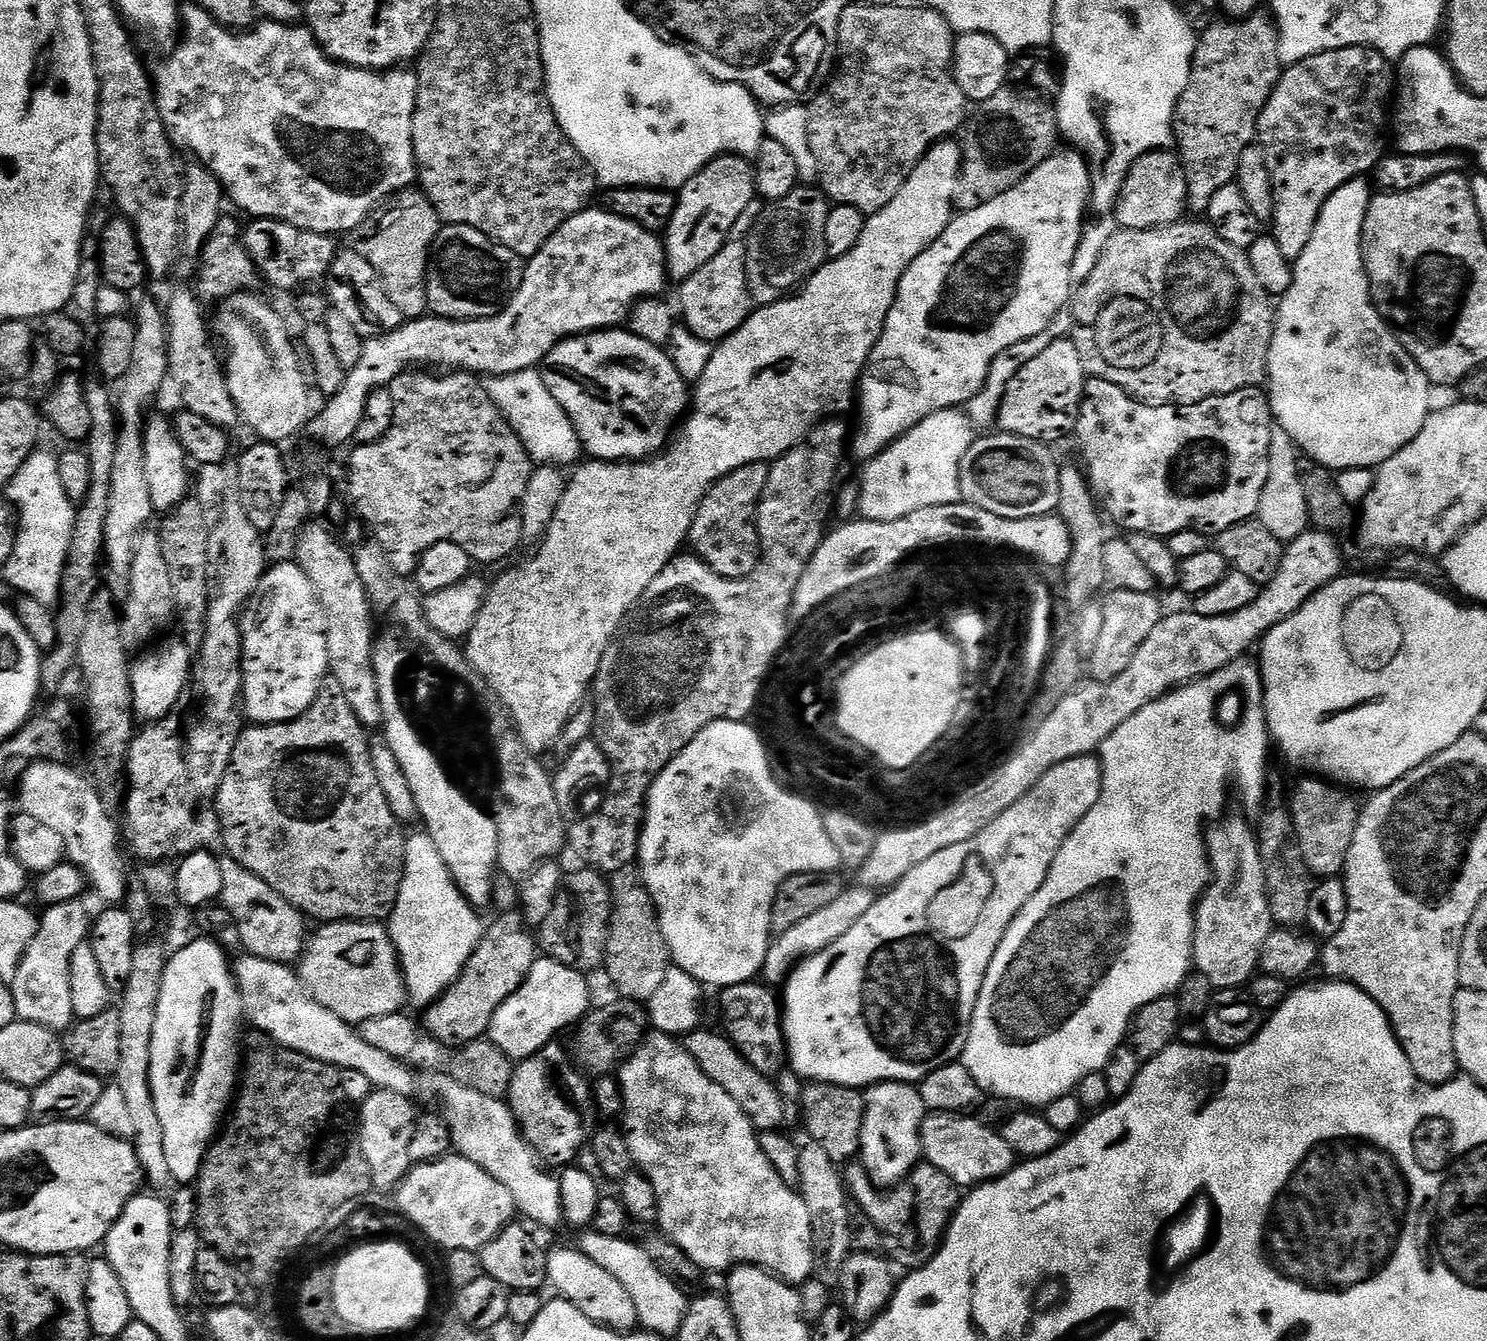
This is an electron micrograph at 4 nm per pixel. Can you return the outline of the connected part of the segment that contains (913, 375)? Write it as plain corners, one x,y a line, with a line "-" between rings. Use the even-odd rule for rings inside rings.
1057,150
1042,162
1042,166
1035,168
1018,186
1006,190
1006,194
998,194
998,198
986,202
986,206
978,206
978,210
960,212
953,215
951,222
946,226
946,230
934,241
928,249
906,270
906,274
900,280
900,285
896,291
896,300
892,303
890,314
884,323
882,334
874,346
874,350
868,359
868,365
860,375
858,385
858,408
860,404
860,429
855,429
850,440
850,452
860,459
860,462
867,462
872,457
877,456
883,448
888,448
902,434
906,434
918,422
930,418
930,414
938,414
947,408
960,408
967,405
968,400
984,387
990,366
1002,350
1014,346
1014,342
1022,342
1026,338
1034,338
1034,334
1042,334
1046,326
1057,314
1062,311
1069,301
1072,288
1072,263
1074,254
1078,250
1080,241
1080,231
1084,228
1084,217
1088,214
1088,200
1092,197
1092,169
1085,157
1079,151

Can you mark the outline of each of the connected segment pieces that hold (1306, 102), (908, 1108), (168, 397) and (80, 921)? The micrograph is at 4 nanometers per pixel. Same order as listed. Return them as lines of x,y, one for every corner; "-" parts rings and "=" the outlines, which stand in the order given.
1372,48
1326,50
1322,54
1314,54
1297,64
1289,64
1281,71
1280,81
1274,86
1274,90
1270,94
1270,98
1266,102
1262,114
1258,118
1256,140
1259,143
1260,149
1264,151
1266,170
1270,170
1270,182
1274,186
1274,214
1270,221
1270,227
1272,227
1270,228
1270,235
1274,238
1274,242
1278,242
1278,246
1282,250
1282,255
1286,259
1293,262
1296,261
1302,254
1302,250
1306,250
1306,246
1310,246
1310,238
1314,238
1314,226
1318,222
1322,206
1328,201
1330,194
1334,194
1334,190
1346,186
1346,182
1367,177
1375,169
1380,159
1386,155
1384,132
1386,136
1386,129
1390,124
1390,101
1393,99
1393,96
1393,65
1382,53
1375,52
=
885,1079
868,1085
864,1092
864,1122
858,1160
873,1184
895,1186
921,1163
923,1142
920,1131
925,1115
922,1094
915,1083
=
164,288
158,295
164,309
164,325
168,328
168,373
154,402
160,406
161,413
189,411
216,427
233,430
232,428
241,427
240,412
228,389
225,365
221,357
216,357
216,348
212,345
214,336
209,321
204,321
201,301
193,296
184,288
=
71,900
68,904
53,904
43,909
39,917
40,925
34,934
34,942
26,950
22,962
18,966
18,974
10,981
12,1001
16,1004
16,1015
21,1020
38,1022
47,1028
57,1030
71,1029
74,1023
72,1003
70,1002
70,958
80,944
85,943
90,936
90,912
83,908
80,900

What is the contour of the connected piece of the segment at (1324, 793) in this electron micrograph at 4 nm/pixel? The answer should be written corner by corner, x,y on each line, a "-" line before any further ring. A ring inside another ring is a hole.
1304,778
1296,784
1296,789
1292,792
1292,804
1290,811
1294,830
1298,834
1298,846
1302,850
1302,858
1306,866
1311,870
1313,877
1327,878
1339,877
1344,870
1344,863
1350,854
1350,842
1354,842
1354,830
1358,826
1361,805
1356,804
1356,800
1351,791
1337,786
1323,778

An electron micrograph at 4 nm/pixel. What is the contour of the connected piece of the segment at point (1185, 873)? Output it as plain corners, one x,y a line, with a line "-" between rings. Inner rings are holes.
1252,658
1235,660
1230,662
1230,666
1214,674
1202,676
1191,684
1172,689
1162,698
1150,702
1150,706
1142,706
1142,710
1138,710
1134,718
1126,718
1126,722
1122,722
1122,726
1118,726
1118,730
1114,730
1114,734
1110,734
1110,738
1100,744
1098,759
1102,770
1102,790
1098,794
1098,802
1094,802
1086,818
1082,818
1082,822
1078,822
1076,829
1066,838
1062,850
1058,850
1058,858
1054,858
1050,874
1046,874
1046,882
1042,882
1038,894
1034,894
1034,898
1030,898
1030,902
1026,902
1022,910
1018,910
1014,922
1010,922
1006,934
1002,934
1002,942
998,942
998,950
994,950
990,970
986,970
986,978
974,1006
962,1057
962,1063
970,1070
970,1074
974,1074
974,1082
978,1082
981,1093
993,1092
994,1095
1005,1096
1008,1100
1021,1100
1024,1103
1021,1105
1024,1106
1050,1105
1053,1100
1071,1093
1079,1080
1086,1078
1086,1074
1106,1068
1116,1048
1125,1043
1132,1015
1142,1006
1146,1006
1146,1002
1172,996
1179,989
1194,968
1192,939
1196,905
1204,895
1210,879
1205,825
1225,815
1228,783
1231,780
1236,783
1246,807
1259,809
1265,803
1263,800
1264,787
1268,784
1268,744
1270,748
1268,723
1264,713
1264,681
1260,679
1259,663
-
1235,688
1244,695
1244,709
1240,712
1240,724
1227,728
1220,724
1216,717
1216,703
1223,692
1232,692

